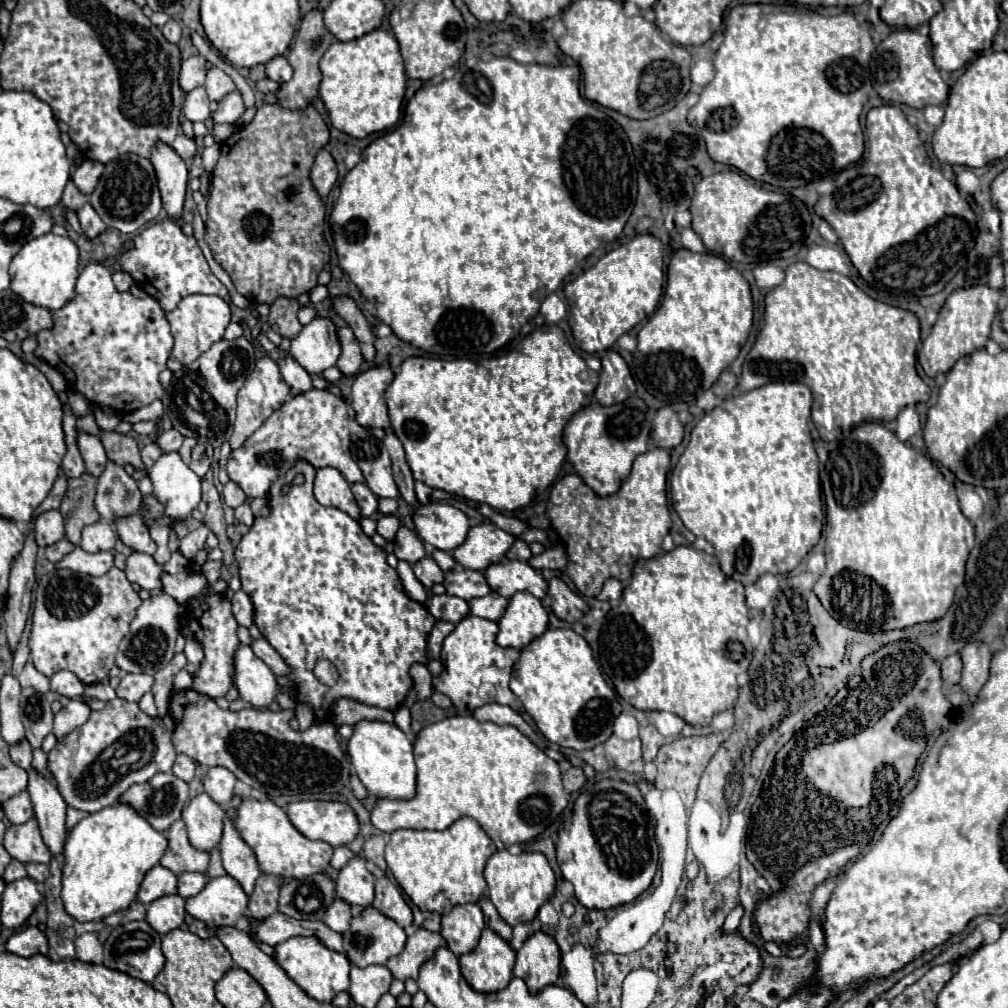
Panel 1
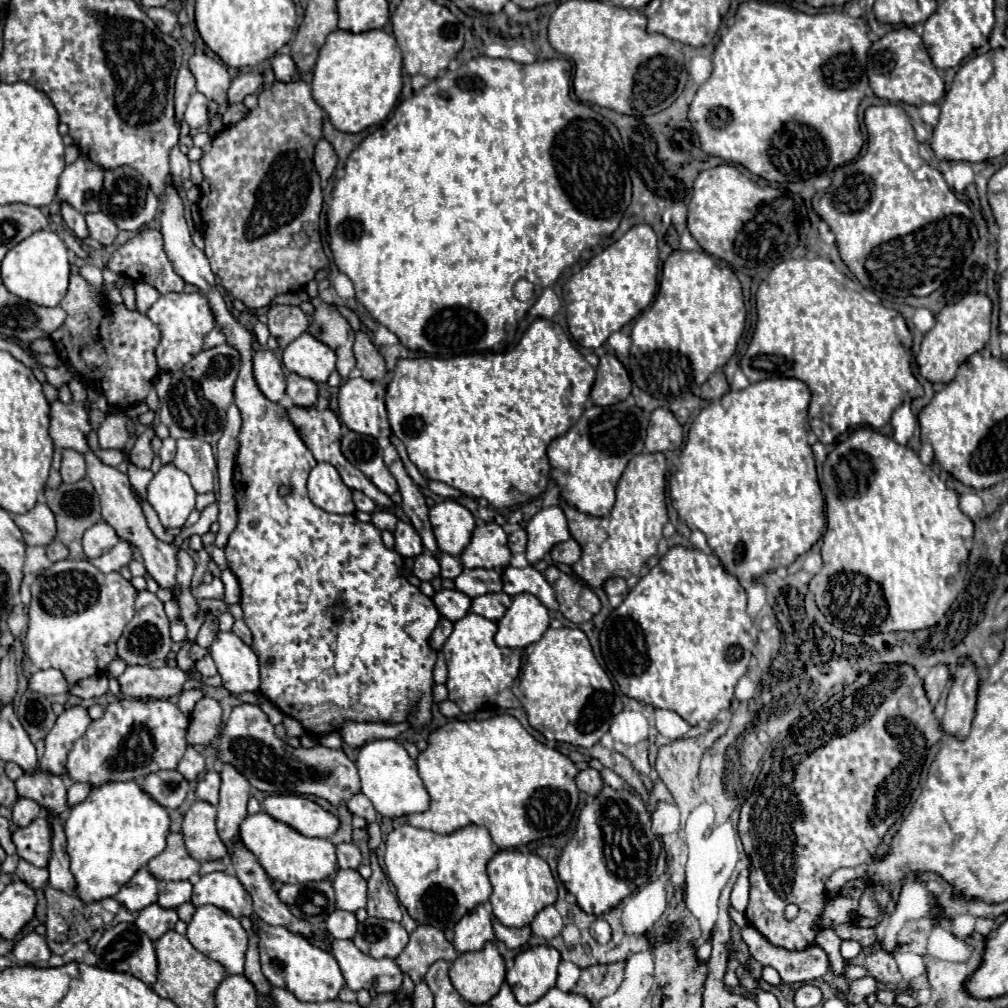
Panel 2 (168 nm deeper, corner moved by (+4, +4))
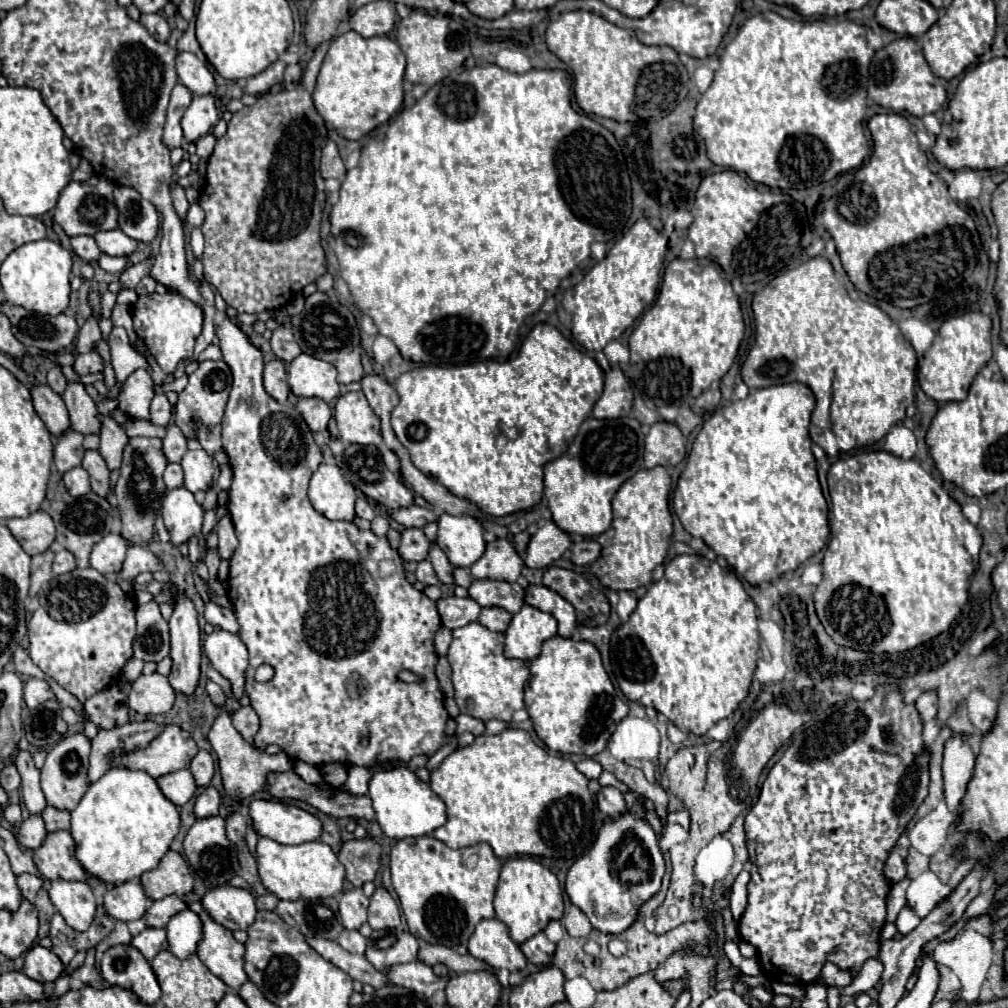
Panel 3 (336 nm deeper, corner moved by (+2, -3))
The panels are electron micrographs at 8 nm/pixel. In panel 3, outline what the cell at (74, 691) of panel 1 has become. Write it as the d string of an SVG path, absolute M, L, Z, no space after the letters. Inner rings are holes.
M30 678L24 684L24 702L26 702L28 708L36 708L36 704L42 704L42 702L52 700L52 698L54 698L54 694L44 680Z

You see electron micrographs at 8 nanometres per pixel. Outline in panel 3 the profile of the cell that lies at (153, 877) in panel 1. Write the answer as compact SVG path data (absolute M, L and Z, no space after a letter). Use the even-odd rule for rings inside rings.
M122 882L114 884L104 894L104 910L108 916L130 922L144 916L148 908L148 898L144 894L144 888L140 884Z

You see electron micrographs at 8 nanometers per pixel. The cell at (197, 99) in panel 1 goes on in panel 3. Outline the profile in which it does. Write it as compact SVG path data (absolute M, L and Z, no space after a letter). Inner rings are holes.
M192 94L192 104L182 116L182 132L186 142L196 142L214 128L214 124L220 120L220 110L216 102L218 98L210 94Z

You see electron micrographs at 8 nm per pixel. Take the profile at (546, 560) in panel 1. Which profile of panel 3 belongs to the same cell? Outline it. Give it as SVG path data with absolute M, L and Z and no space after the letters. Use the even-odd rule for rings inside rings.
M576 540L572 548L572 562L578 566L594 562L602 552L602 546L596 540Z

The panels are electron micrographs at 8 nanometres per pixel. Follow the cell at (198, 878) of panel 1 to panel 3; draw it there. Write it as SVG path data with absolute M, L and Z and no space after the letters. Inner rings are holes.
M166 896L162 900L152 902L144 914L146 926L148 928L164 928L168 924L170 916L174 916L174 912L178 912L178 908L186 908L186 904L178 896Z

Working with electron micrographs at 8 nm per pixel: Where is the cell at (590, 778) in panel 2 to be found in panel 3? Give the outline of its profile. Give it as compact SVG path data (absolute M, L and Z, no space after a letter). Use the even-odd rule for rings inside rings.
M606 786L598 792L596 796L598 800L598 808L610 816L610 818L618 818L622 816L624 812L628 812L628 806L626 806L626 800L624 800L624 794L612 786Z

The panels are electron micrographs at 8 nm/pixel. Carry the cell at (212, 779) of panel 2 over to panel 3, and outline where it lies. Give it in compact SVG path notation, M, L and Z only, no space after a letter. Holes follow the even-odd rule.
M208 786L198 798L196 798L196 804L194 804L194 814L196 818L208 818L208 816L216 816L218 810L220 810L220 804L222 804L222 796L218 794L216 788Z

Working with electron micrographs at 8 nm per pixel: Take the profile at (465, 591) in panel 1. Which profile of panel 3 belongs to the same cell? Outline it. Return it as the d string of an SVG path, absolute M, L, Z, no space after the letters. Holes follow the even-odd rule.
M474 580L468 588L470 598L474 598L482 608L498 606L516 614L524 606L524 586L514 582L492 582L492 580Z

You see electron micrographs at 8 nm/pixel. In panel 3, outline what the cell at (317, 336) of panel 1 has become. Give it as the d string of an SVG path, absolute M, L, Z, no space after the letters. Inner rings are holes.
M300 354L288 366L288 386L298 398L320 398L332 402L340 394L336 368L314 356Z

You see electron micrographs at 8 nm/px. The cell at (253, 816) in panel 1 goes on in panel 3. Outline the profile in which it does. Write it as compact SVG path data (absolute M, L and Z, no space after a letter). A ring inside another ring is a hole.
M260 838L256 846L258 876L262 886L278 900L324 900L342 894L344 866L332 848L320 840L294 846L282 846L270 838Z

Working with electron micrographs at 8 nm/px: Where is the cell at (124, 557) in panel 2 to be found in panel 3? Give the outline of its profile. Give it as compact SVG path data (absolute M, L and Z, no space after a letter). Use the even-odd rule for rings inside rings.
M134 544L128 548L128 554L126 554L122 570L118 572L118 578L120 580L132 580L140 572L158 572L162 568L164 568L164 564L156 554L152 554L148 548Z

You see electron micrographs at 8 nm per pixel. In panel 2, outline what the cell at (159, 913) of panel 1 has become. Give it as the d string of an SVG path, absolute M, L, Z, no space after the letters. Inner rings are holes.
M152 903L148 907L144 907L136 919L138 929L142 929L144 933L148 933L148 937L152 941L160 939L166 931L174 929L178 921L178 913L176 909L164 909L158 903Z

